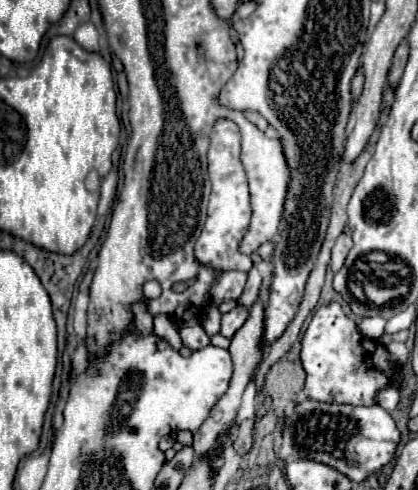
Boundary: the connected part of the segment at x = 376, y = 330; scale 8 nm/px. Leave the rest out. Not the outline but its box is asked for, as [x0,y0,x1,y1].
[357,317,385,339]

